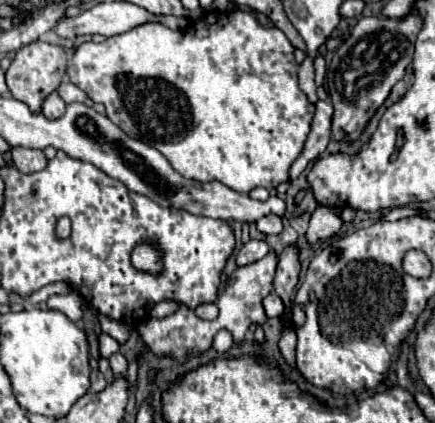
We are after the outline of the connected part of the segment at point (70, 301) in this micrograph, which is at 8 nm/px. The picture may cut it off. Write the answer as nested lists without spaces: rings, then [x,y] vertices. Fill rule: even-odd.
[[[70,293],[70,295],[52,295],[48,301],[50,309],[62,311],[70,321],[80,321],[82,317],[82,309],[80,309],[80,295],[78,293]]]

